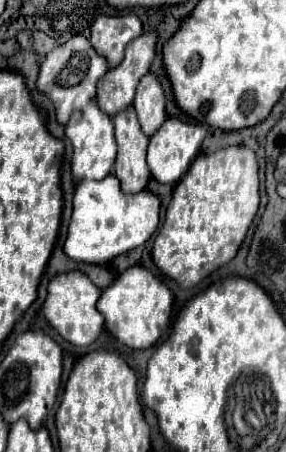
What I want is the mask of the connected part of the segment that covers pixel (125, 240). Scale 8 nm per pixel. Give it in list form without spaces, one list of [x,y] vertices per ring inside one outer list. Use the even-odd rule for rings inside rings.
[[[109,173],[99,183],[79,181],[73,199],[69,237],[63,247],[65,255],[73,261],[103,265],[121,253],[141,247],[159,225],[159,205],[161,201],[155,193],[123,193],[121,181],[113,173]]]

